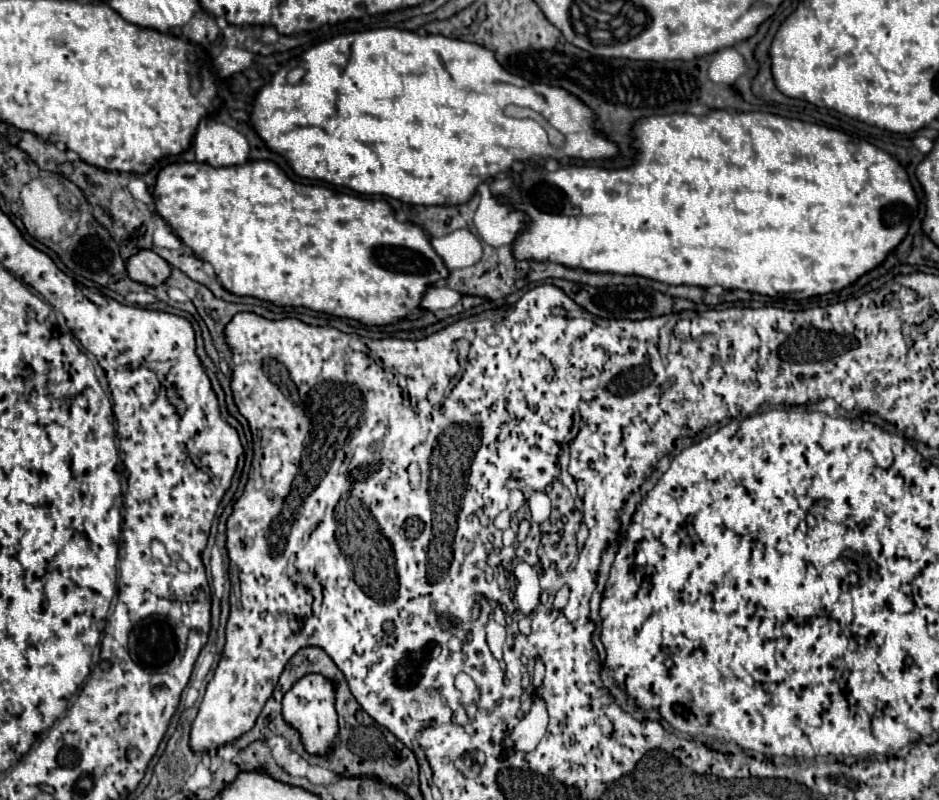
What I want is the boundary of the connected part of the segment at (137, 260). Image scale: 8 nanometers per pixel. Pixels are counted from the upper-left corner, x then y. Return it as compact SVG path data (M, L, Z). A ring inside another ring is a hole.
M140 250L126 260L126 272L136 282L142 282L148 286L158 286L168 278L170 266L156 252Z

